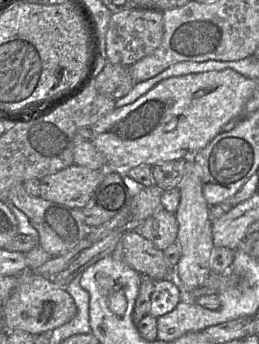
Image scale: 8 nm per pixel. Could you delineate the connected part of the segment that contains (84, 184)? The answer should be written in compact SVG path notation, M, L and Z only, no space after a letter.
M72 164L40 179L40 197L83 209L104 175L103 171Z

